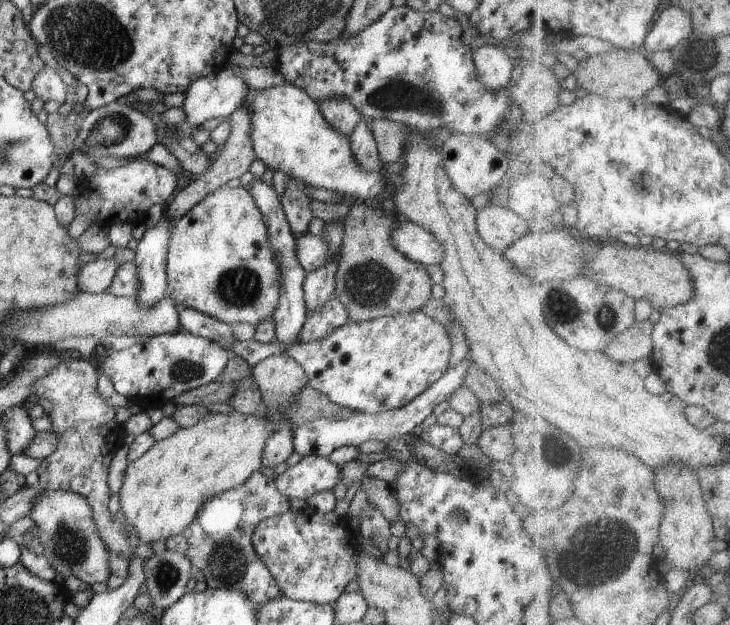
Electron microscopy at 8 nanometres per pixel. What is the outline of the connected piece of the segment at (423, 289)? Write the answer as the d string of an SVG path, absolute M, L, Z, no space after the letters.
M359 201L351 204L344 220L333 294L333 298L346 306L349 320L365 322L402 312L415 312L431 300L434 282L428 276L428 268L403 257L392 244L390 234L398 222L398 216L382 208L369 208Z

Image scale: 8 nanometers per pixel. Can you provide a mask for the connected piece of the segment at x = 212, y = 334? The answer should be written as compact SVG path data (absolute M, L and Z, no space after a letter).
M176 305L181 330L189 334L205 337L216 342L223 349L230 350L230 346L235 342L233 330L230 325L217 320L215 317L207 316L198 310L183 305Z

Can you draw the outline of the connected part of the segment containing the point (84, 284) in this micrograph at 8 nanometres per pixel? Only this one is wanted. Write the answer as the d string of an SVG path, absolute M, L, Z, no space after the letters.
M114 258L88 262L79 268L77 288L81 293L104 293L112 283L119 266Z

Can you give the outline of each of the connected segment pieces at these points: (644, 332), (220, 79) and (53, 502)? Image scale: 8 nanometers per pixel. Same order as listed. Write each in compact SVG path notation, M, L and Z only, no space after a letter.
M651 319L637 321L627 332L620 334L616 342L612 342L605 354L612 356L620 363L634 364L644 358L652 358L656 350L654 332L657 324Z
M226 67L215 74L198 78L190 84L186 90L186 98L180 109L185 115L186 121L194 127L200 127L204 122L217 117L228 119L240 106L250 88L238 76L229 72Z
M42 489L30 513L29 518L39 529L36 537L44 548L43 556L57 575L63 579L74 576L91 587L108 581L111 574L109 551L101 540L92 508L84 496L74 492Z

